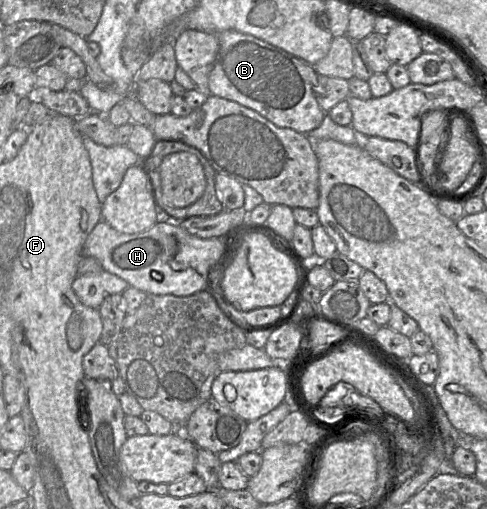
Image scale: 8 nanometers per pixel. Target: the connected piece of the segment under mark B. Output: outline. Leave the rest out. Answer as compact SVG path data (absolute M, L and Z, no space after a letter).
M235 30L216 33L219 50L209 74L208 94L251 108L278 127L308 134L327 114L315 97L318 73L313 65L254 36Z

